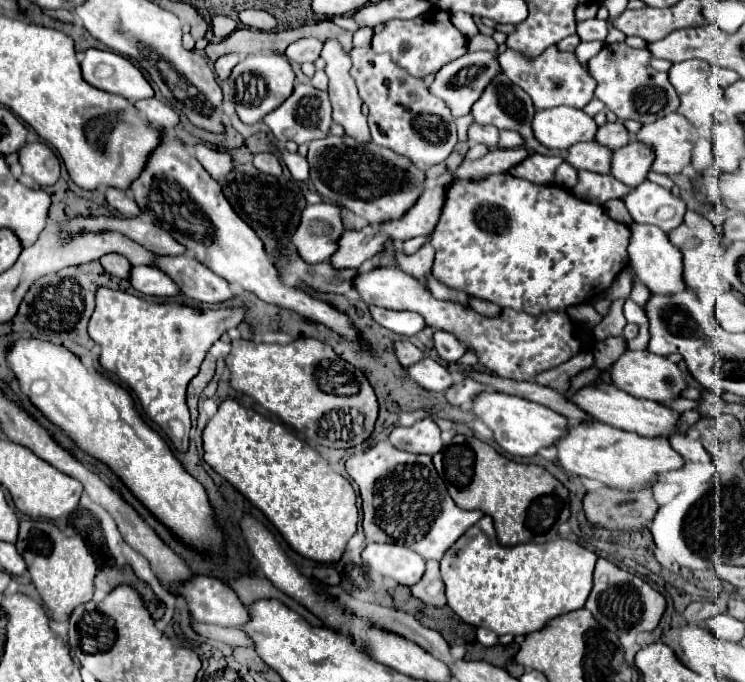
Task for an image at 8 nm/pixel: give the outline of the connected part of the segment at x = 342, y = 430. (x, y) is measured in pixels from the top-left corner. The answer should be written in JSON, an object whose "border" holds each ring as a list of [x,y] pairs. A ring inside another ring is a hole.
{"border":[[[234,339],[226,365],[230,369],[232,389],[250,395],[308,441],[348,449],[368,439],[374,431],[378,401],[366,375],[318,339],[298,339],[288,345]]]}

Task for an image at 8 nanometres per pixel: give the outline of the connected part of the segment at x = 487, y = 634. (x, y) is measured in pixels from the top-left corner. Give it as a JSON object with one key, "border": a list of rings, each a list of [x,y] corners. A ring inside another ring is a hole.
{"border":[[[478,629],[476,631],[476,639],[478,643],[482,643],[484,647],[492,647],[498,643],[498,635],[494,631],[488,631],[488,629]]]}

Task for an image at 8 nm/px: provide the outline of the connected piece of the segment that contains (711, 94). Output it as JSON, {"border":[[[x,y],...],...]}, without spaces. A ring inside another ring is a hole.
{"border":[[[694,59],[676,63],[668,71],[670,83],[676,87],[680,95],[680,113],[688,117],[696,127],[704,125],[710,117],[726,107],[724,89],[716,89],[708,83],[710,65],[706,61]]]}

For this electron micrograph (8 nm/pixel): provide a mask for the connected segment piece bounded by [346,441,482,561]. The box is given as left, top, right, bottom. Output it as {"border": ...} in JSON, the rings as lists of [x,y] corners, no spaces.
{"border":[[[380,441],[374,447],[352,455],[346,461],[346,473],[360,489],[366,541],[404,545],[424,559],[440,561],[452,543],[482,517],[482,511],[456,507],[444,481],[436,473],[430,455],[400,451],[390,441]]]}

